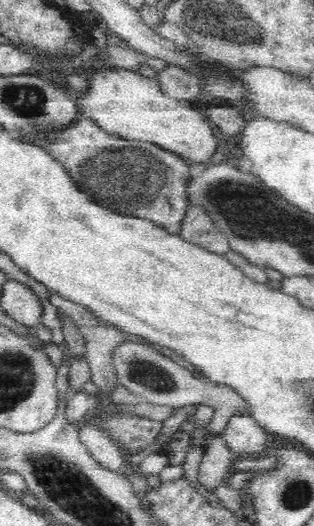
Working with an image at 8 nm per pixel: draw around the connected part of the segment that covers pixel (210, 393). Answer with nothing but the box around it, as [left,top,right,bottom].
[111,336,252,434]

